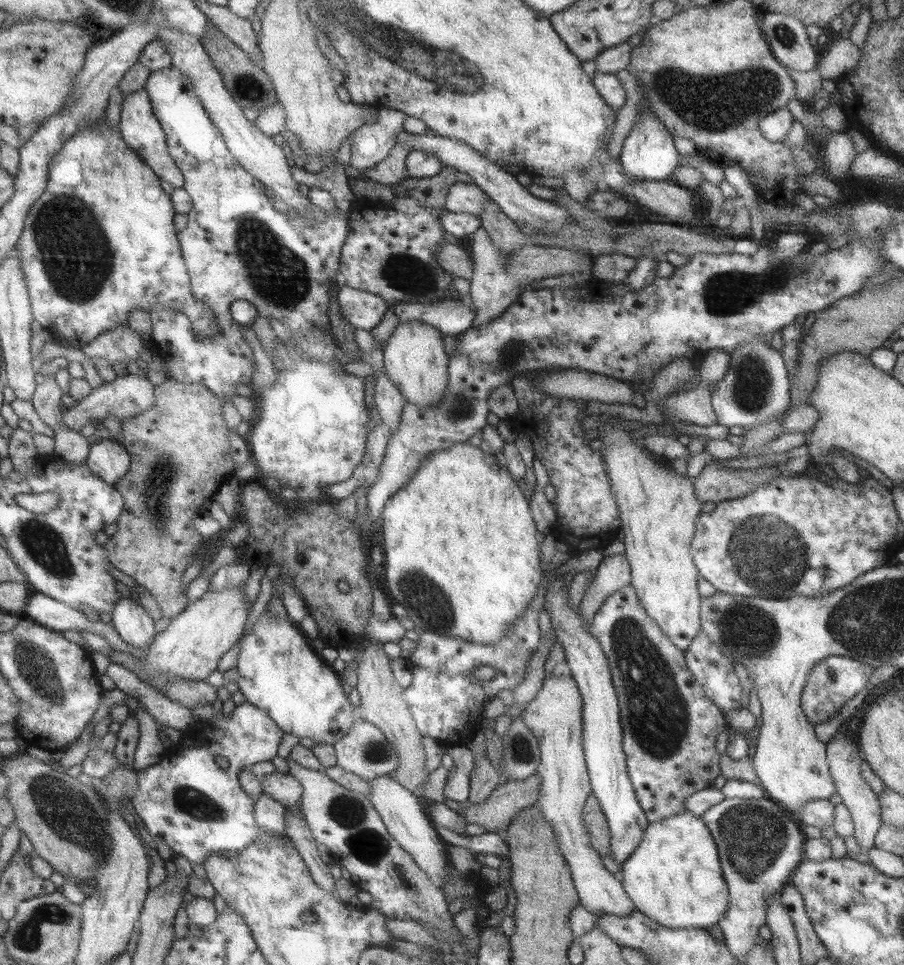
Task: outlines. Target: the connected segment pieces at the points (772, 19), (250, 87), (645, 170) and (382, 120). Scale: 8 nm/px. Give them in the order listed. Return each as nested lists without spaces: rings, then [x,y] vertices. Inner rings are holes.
[[[766,13],[760,26],[778,63],[800,72],[810,72],[818,67],[814,40],[795,17]]]
[[[211,21],[208,22],[208,29],[210,32],[206,32],[201,38],[202,47],[208,53],[208,57],[212,59],[214,68],[221,74],[227,91],[243,109],[246,107],[258,109],[261,115],[277,101],[277,94],[268,73],[264,69],[256,67],[248,54],[227,39],[227,36],[220,32]]]
[[[641,90],[642,109],[640,109],[639,121],[627,138],[625,138],[622,151],[619,155],[619,166],[621,171],[629,178],[629,182],[633,180],[662,180],[667,178],[674,172],[674,169],[681,164],[681,154],[674,147],[674,141],[670,132],[652,113],[645,96]]]
[[[378,108],[378,118],[374,124],[364,124],[351,137],[351,162],[347,166],[351,177],[359,175],[367,168],[381,166],[383,160],[399,142],[399,134],[404,131],[406,114],[395,108]]]

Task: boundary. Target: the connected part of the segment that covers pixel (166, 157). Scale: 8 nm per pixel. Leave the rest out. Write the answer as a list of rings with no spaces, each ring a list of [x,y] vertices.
[[[145,89],[129,93],[123,100],[122,113],[120,120],[120,134],[125,142],[143,160],[160,179],[169,182],[173,188],[183,188],[184,176],[178,165],[170,156],[166,135],[160,122],[154,117],[148,93]]]

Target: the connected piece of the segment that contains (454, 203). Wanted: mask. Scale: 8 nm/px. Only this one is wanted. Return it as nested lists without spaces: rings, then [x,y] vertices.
[[[458,181],[450,187],[445,207],[450,212],[465,212],[480,217],[487,200],[491,198],[476,184]]]

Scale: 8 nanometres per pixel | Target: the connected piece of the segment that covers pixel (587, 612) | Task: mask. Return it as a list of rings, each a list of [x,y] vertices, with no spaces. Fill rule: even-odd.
[[[612,554],[602,559],[595,568],[595,577],[584,594],[579,612],[587,623],[616,592],[631,584],[631,566],[624,554]]]

